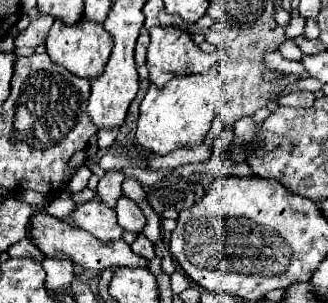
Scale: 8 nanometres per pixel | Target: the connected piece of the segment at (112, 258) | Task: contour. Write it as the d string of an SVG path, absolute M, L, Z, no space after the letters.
M45 211L35 213L35 215L31 217L31 221L33 221L33 231L31 231L33 239L31 239L31 241L33 241L45 255L49 255L49 257L57 257L57 259L69 257L73 263L79 263L79 265L83 265L85 269L93 269L93 271L105 271L105 269L109 269L109 267L131 267L131 269L135 269L135 267L147 269L147 267L149 267L149 261L143 259L143 257L139 257L139 255L135 255L135 253L131 251L131 247L129 247L123 239L99 241L99 239L95 239L93 235L89 235L87 231L79 231L77 227L67 225L67 223L63 223L61 219L47 215Z

